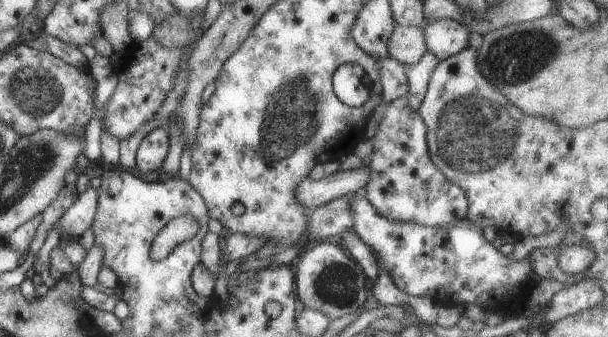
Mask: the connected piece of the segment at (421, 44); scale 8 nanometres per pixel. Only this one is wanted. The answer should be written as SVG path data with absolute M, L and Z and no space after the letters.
M396 24L388 41L389 56L405 65L416 64L428 52L424 29Z

